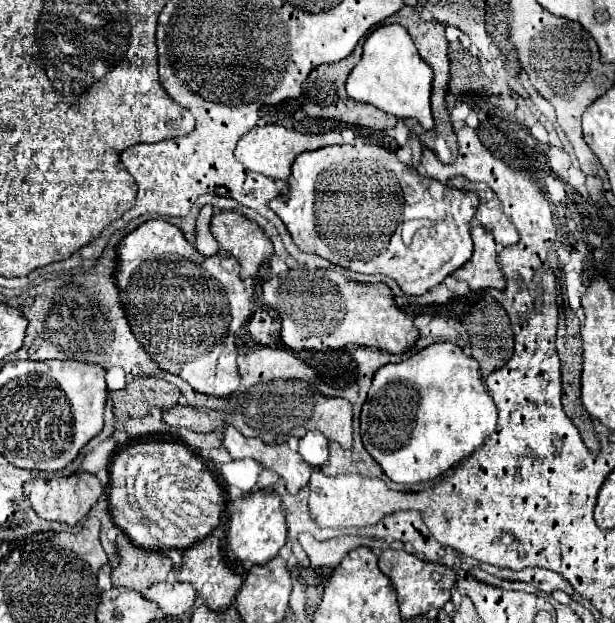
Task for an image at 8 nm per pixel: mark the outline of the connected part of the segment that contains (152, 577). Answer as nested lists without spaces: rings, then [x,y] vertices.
[[[120,534],[118,538],[118,556],[120,562],[112,570],[112,586],[126,586],[144,592],[152,584],[166,580],[166,560],[168,572],[172,570],[172,560],[166,552],[138,548],[126,538],[126,534]]]

